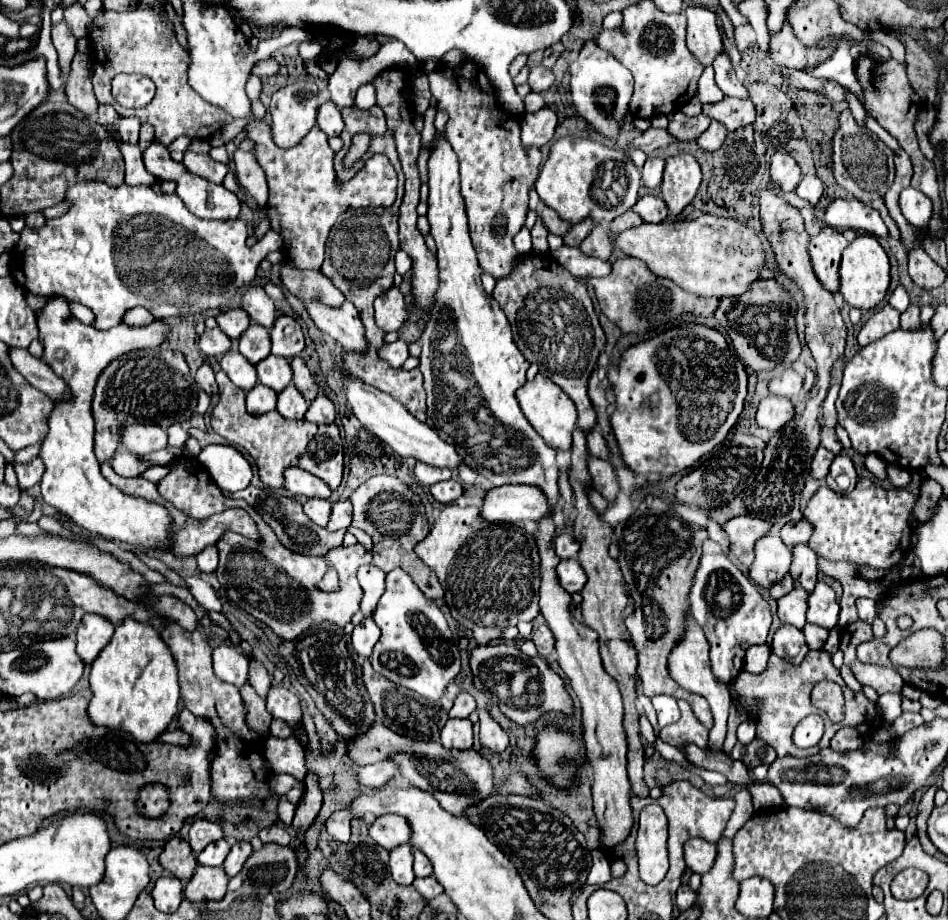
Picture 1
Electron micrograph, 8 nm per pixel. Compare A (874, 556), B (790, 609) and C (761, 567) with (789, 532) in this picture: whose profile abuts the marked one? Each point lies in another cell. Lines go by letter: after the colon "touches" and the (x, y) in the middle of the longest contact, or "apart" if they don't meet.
A: touches (811, 526)
B: apart
C: touches (782, 540)

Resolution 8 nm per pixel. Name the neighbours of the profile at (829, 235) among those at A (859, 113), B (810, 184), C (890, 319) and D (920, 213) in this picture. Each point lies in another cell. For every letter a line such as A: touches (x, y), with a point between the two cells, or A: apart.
A: apart
B: apart
C: apart
D: apart

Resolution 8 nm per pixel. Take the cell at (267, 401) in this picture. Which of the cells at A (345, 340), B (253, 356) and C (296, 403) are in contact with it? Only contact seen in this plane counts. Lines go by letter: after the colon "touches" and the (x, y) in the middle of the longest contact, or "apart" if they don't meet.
A: apart
B: apart
C: touches (276, 401)

